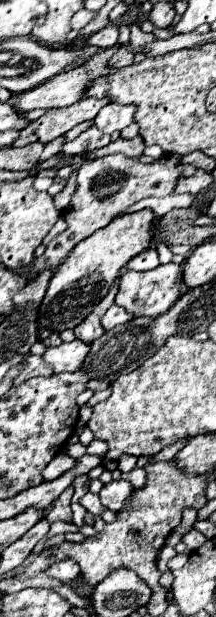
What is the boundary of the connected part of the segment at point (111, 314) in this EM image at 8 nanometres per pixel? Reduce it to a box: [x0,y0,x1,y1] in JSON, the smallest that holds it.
[101,305,133,331]

